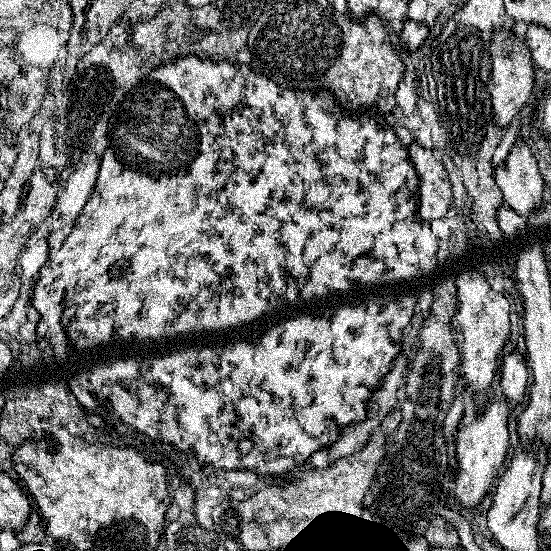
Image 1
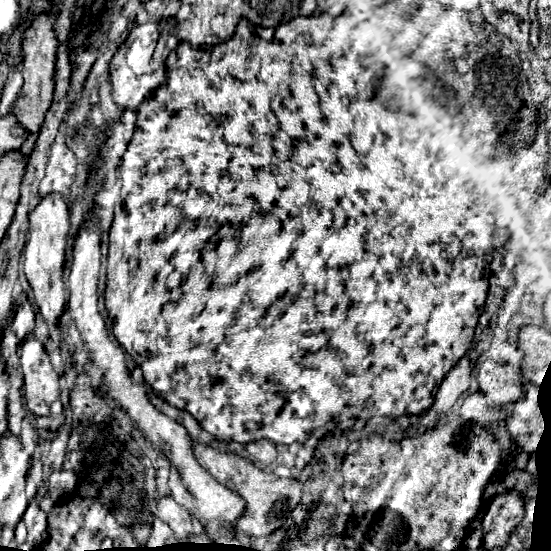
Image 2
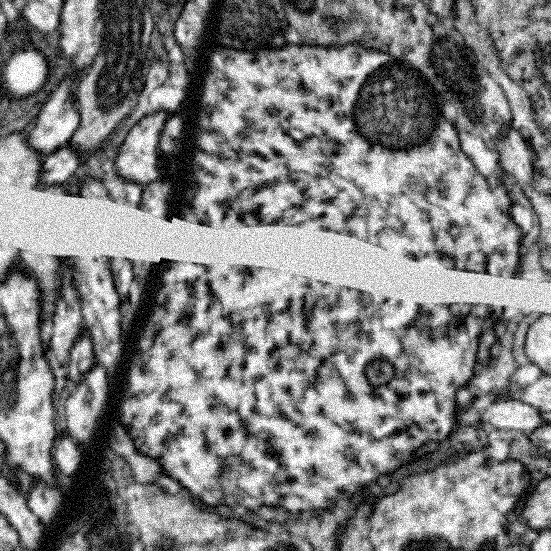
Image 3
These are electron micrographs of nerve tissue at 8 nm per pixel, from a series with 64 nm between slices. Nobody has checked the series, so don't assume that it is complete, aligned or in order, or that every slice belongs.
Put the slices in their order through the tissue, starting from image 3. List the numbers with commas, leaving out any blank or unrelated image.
3, 1, 2

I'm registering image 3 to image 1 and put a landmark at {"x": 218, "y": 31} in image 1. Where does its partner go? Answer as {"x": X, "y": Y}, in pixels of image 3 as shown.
{"x": 318, "y": 20}

